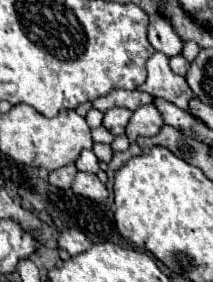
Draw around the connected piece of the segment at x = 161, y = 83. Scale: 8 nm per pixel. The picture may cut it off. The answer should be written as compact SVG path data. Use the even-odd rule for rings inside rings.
M154 53L146 61L146 71L148 71L146 83L140 85L140 89L152 93L154 97L172 101L180 109L188 109L188 103L194 97L194 93L188 87L186 79L170 69L168 57L164 53Z

